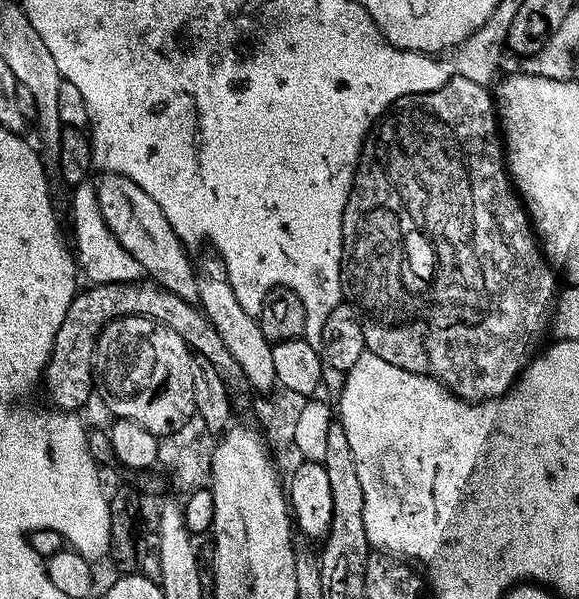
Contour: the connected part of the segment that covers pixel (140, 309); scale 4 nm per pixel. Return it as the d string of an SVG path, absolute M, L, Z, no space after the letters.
M149 279L141 281L109 281L94 283L91 289L75 292L72 303L66 312L60 331L56 331L54 346L50 352L50 362L46 364L44 386L50 392L55 406L62 411L78 411L81 405L95 392L94 352L102 329L115 317L136 317L145 315L154 318L161 325L176 331L191 350L204 355L214 363L216 370L227 383L243 380L240 363L232 357L232 351L224 345L220 331L212 325L208 315L193 301L180 299L180 295L170 291L160 283Z

